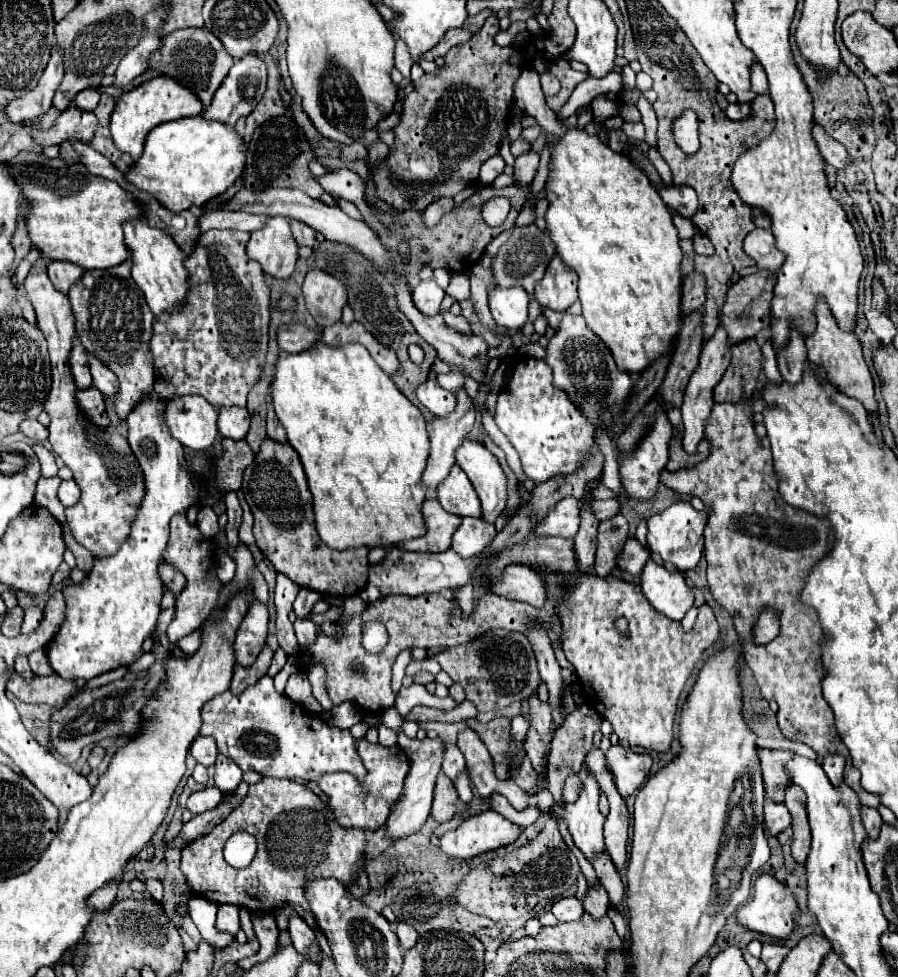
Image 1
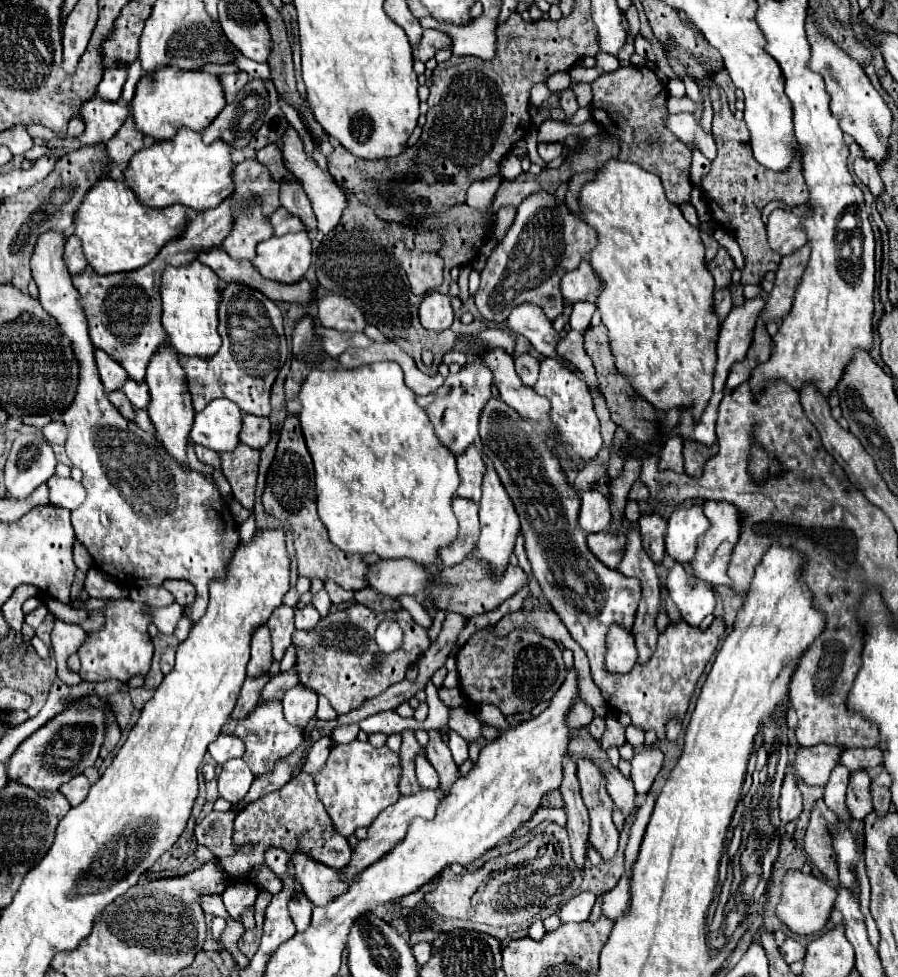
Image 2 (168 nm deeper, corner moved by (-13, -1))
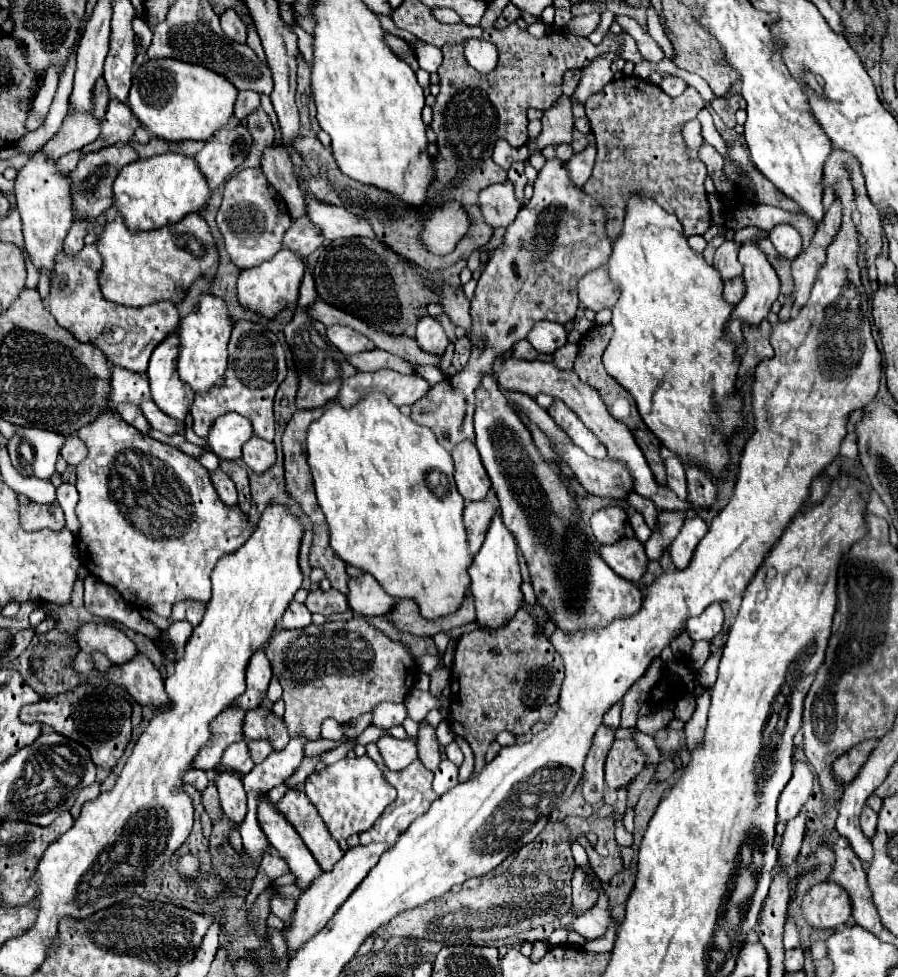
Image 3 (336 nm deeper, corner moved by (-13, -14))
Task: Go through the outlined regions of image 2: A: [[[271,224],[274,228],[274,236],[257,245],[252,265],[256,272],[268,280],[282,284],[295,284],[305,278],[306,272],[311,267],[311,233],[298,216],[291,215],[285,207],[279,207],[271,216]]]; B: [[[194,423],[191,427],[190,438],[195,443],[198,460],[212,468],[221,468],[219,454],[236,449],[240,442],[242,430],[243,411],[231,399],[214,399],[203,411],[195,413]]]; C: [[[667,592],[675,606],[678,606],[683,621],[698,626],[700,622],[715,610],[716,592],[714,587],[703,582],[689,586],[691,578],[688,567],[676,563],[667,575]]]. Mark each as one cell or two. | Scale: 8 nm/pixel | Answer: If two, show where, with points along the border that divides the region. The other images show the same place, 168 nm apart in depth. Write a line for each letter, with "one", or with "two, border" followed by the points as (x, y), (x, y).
A: two, border (307, 231), (300, 230), (274, 236)
B: two, border (195, 444), (202, 444), (213, 449), (218, 454)
C: one

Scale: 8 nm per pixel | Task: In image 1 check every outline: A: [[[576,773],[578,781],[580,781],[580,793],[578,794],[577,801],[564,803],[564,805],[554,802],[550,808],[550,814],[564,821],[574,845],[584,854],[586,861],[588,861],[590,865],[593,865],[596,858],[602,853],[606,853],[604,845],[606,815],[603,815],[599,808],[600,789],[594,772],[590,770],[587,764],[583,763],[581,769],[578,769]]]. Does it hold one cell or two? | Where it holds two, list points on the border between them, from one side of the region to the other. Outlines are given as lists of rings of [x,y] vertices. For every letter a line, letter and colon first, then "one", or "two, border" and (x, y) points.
A: one

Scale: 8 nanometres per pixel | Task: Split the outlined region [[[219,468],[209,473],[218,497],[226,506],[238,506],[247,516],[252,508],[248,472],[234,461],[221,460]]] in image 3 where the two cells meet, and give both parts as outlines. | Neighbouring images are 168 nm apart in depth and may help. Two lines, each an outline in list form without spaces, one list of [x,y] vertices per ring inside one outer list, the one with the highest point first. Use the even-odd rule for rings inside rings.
[[[221,460],[219,464],[219,468],[221,468],[224,473],[234,481],[238,497],[237,506],[240,507],[241,512],[247,516],[252,508],[248,472],[240,466],[240,464],[236,464],[234,461]]]
[[[217,468],[213,473],[210,472],[209,476],[218,497],[222,499],[226,506],[237,506],[238,497],[234,481],[221,468]]]

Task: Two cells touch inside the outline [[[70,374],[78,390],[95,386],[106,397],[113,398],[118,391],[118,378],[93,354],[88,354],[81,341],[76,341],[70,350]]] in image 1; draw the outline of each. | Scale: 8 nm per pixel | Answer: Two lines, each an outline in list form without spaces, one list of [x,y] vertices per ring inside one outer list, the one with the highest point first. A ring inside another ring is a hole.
[[[76,341],[70,350],[70,374],[78,390],[91,387],[93,382],[88,365],[86,365],[86,353],[81,341]]]
[[[86,353],[86,365],[90,370],[92,385],[106,397],[113,398],[118,391],[118,378],[112,370],[106,368],[93,354]]]

